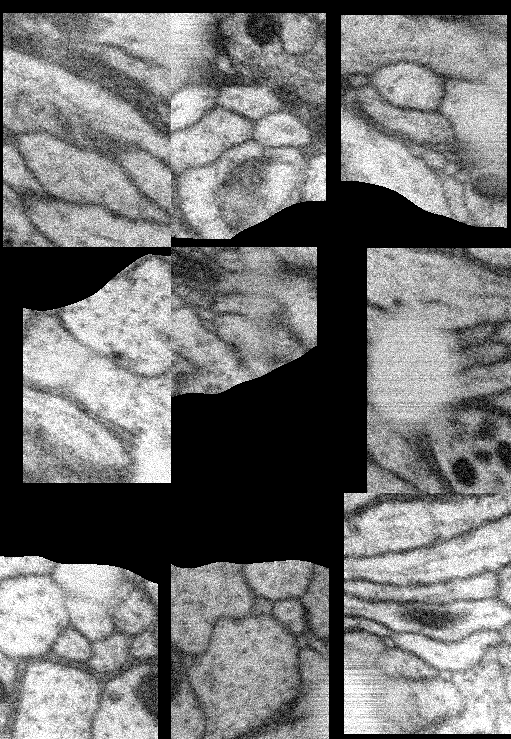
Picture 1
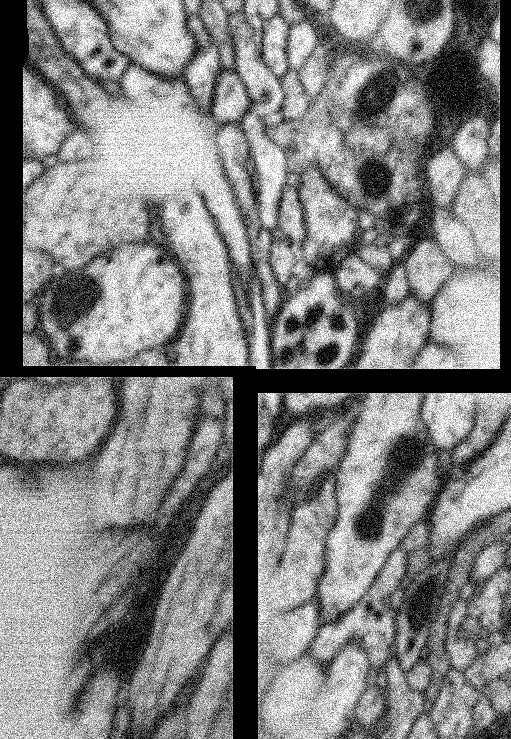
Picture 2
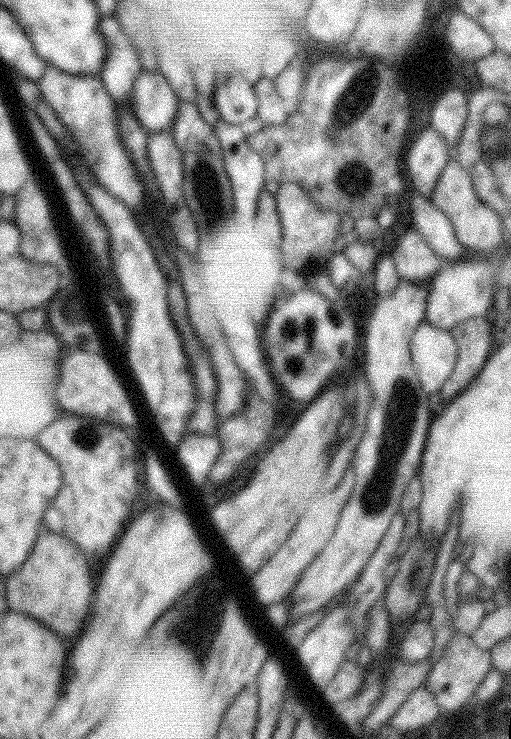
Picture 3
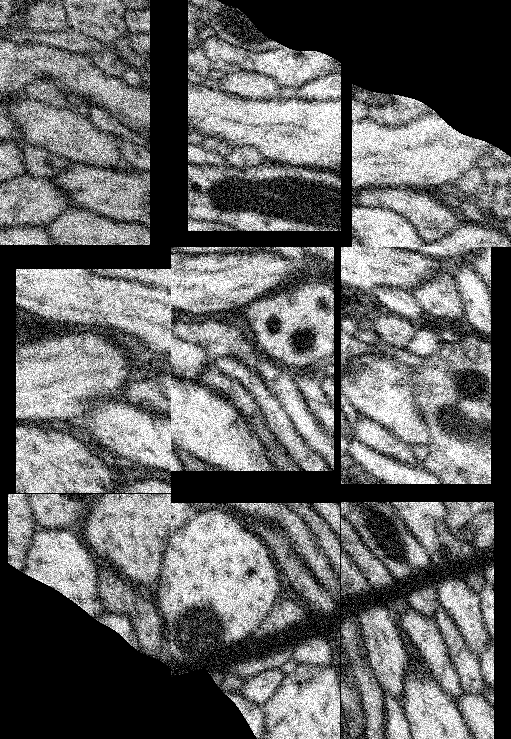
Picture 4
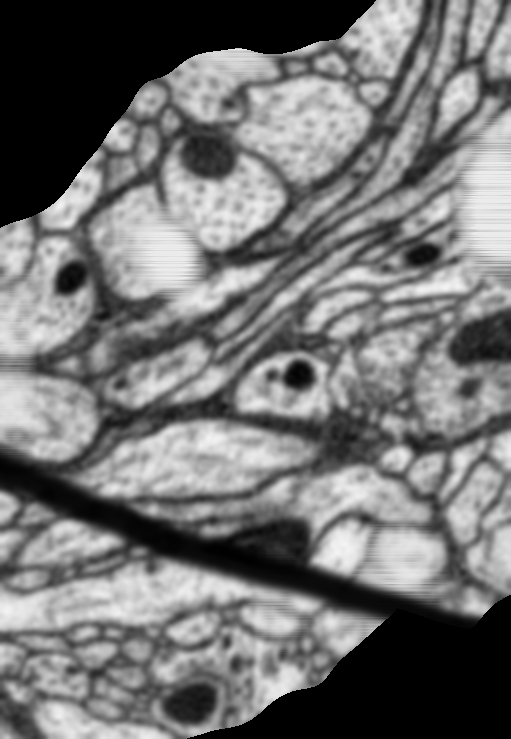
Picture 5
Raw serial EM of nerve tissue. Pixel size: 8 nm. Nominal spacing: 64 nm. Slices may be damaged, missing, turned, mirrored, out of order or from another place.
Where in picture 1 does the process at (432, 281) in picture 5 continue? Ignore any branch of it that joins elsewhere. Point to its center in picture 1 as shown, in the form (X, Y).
(451, 657)

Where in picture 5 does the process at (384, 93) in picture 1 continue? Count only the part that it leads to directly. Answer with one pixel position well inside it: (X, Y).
(340, 553)

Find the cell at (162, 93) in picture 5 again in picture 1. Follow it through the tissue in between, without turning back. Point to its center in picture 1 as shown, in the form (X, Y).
(131, 610)

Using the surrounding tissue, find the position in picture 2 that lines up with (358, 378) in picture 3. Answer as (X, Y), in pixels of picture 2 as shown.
(348, 408)

